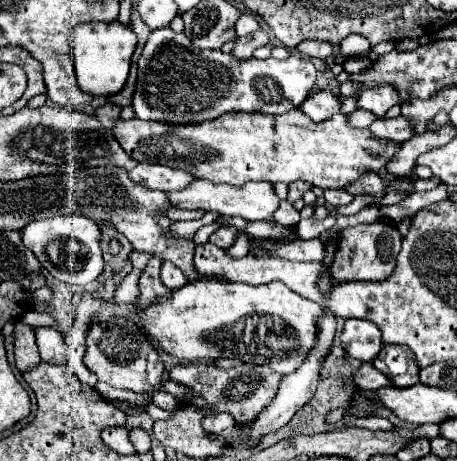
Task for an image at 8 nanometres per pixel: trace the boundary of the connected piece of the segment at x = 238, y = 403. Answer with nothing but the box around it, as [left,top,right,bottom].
[170,362,282,422]

